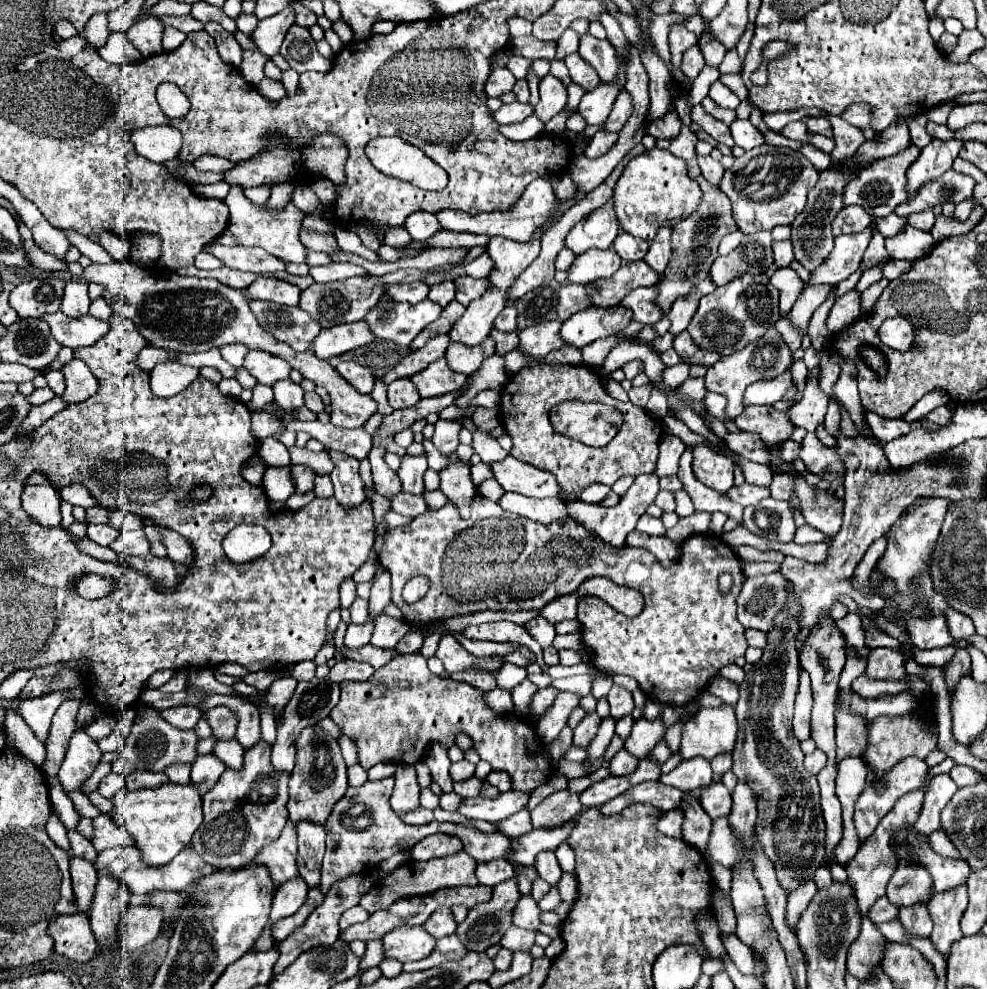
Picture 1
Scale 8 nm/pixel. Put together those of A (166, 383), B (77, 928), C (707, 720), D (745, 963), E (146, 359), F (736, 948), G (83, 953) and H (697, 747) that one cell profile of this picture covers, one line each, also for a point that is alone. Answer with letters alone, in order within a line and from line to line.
A
B G
C H
D F
E

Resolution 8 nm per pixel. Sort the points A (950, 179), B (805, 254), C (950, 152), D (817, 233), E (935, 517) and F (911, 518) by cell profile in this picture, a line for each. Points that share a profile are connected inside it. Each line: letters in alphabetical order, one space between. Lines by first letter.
A
B D
C
E F

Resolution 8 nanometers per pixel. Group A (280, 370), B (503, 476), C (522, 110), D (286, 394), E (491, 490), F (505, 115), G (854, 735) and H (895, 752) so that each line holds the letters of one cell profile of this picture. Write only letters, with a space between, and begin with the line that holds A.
A
B
C F
D
E
G
H

